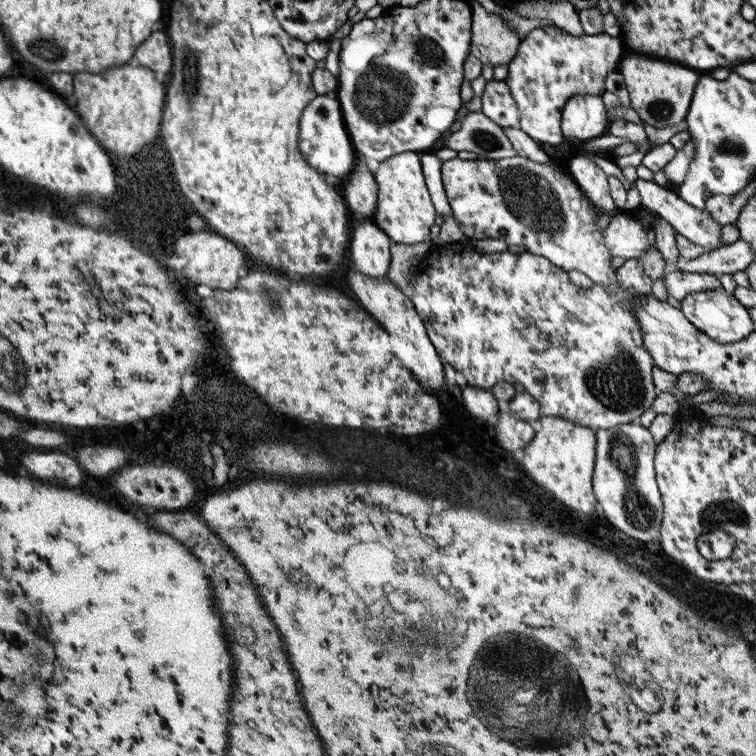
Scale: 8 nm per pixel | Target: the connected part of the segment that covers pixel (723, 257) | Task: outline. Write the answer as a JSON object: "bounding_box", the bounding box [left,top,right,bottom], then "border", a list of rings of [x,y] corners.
{"bounding_box":[675,239,754,276],"border":[[[738,239],[717,249],[706,251],[698,258],[688,260],[678,257],[675,262],[678,271],[686,273],[706,273],[720,276],[742,272],[754,259],[752,245],[745,240]]]}

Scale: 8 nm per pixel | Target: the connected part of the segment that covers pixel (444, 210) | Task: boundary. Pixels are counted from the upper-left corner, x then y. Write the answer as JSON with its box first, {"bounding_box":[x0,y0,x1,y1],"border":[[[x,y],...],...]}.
{"bounding_box":[419,151,453,216],"border":[[[429,151],[419,153],[419,157],[421,158],[425,183],[436,212],[439,215],[453,216],[441,177],[441,164],[443,161],[435,153]]]}

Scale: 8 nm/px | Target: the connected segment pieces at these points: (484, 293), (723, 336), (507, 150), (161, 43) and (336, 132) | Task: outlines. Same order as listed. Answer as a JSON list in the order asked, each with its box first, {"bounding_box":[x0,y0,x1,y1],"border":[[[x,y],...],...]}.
[{"bounding_box":[410,245,656,429],"border":[[[457,245],[433,246],[424,257],[422,266],[418,270],[416,281],[412,283],[413,295],[410,297],[418,316],[423,320],[430,342],[435,346],[437,353],[451,364],[458,372],[462,372],[472,386],[491,388],[500,381],[510,384],[520,384],[525,392],[531,394],[540,405],[541,414],[551,417],[560,417],[591,429],[607,429],[619,424],[637,422],[640,415],[653,406],[656,389],[653,382],[655,362],[650,353],[644,348],[643,333],[640,332],[639,322],[635,319],[633,308],[646,295],[652,295],[654,281],[646,276],[641,262],[637,258],[627,259],[617,268],[617,286],[600,286],[593,284],[590,288],[580,288],[572,284],[568,271],[552,264],[552,261],[537,254],[512,253],[478,253],[468,251]]]},{"bounding_box":[680,290,753,344],"border":[[[703,290],[691,292],[680,301],[685,317],[696,325],[706,336],[720,344],[730,344],[745,339],[753,331],[753,322],[747,307],[742,305],[732,293],[723,290]]]},{"bounding_box":[445,110,520,160],"border":[[[481,110],[469,112],[460,122],[460,129],[453,132],[445,144],[450,150],[474,152],[486,160],[512,158],[520,146],[511,142],[502,127],[482,114]]]},{"bounding_box":[134,32,172,83],"border":[[[152,32],[152,36],[140,44],[136,50],[136,60],[134,62],[142,64],[150,70],[156,72],[156,78],[160,82],[166,83],[170,80],[170,68],[172,68],[172,54],[170,54],[170,44],[168,38],[162,32]]]},{"bounding_box":[298,95,357,184],"border":[[[316,95],[306,106],[299,120],[298,148],[314,170],[332,183],[343,184],[352,175],[357,152],[343,121],[342,109],[336,95]]]}]

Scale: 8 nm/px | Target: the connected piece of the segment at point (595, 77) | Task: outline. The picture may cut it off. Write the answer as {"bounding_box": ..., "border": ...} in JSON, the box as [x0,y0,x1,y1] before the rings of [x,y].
{"bounding_box":[505,27,625,145],"border":[[[552,27],[532,30],[521,39],[517,53],[507,64],[508,74],[505,78],[520,113],[519,128],[537,143],[558,145],[566,140],[561,131],[561,118],[567,100],[574,95],[591,94],[601,96],[606,91],[604,77],[608,72],[618,71],[619,62],[625,51],[623,37],[612,37],[604,33],[574,36],[560,30],[560,28],[555,29]]]}

